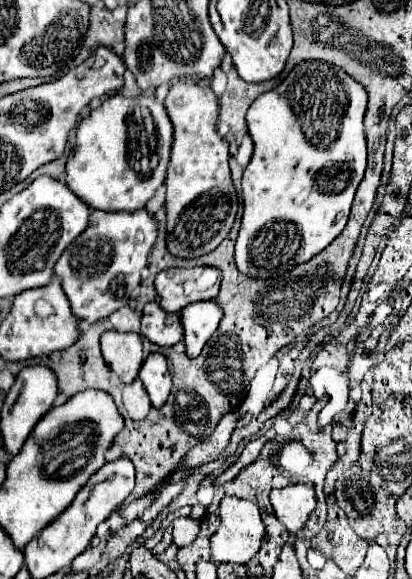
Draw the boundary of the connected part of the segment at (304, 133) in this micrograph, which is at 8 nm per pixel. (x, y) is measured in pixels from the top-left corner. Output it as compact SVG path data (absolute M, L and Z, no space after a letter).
M325 60L297 64L279 86L255 98L247 114L255 150L243 172L245 210L235 244L235 262L241 274L277 278L293 266L311 260L343 232L357 186L367 168L367 136L363 128L367 98L363 84Z

